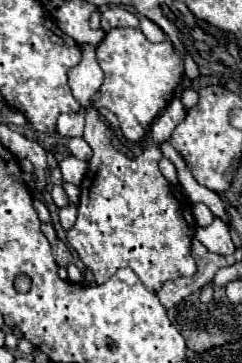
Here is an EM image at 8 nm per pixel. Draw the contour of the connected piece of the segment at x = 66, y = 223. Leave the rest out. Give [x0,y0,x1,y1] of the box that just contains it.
[59,204,77,230]

